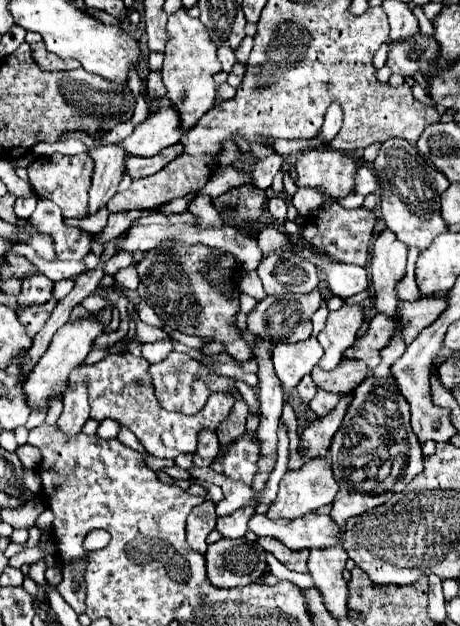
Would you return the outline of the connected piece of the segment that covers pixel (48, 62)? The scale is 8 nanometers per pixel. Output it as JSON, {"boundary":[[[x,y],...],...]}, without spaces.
{"boundary":[[[26,32],[26,42],[32,46],[32,56],[34,56],[36,64],[38,64],[42,70],[70,70],[70,68],[80,68],[80,64],[74,62],[74,60],[62,60],[62,58],[50,54],[50,52],[46,50],[40,34]]]}

